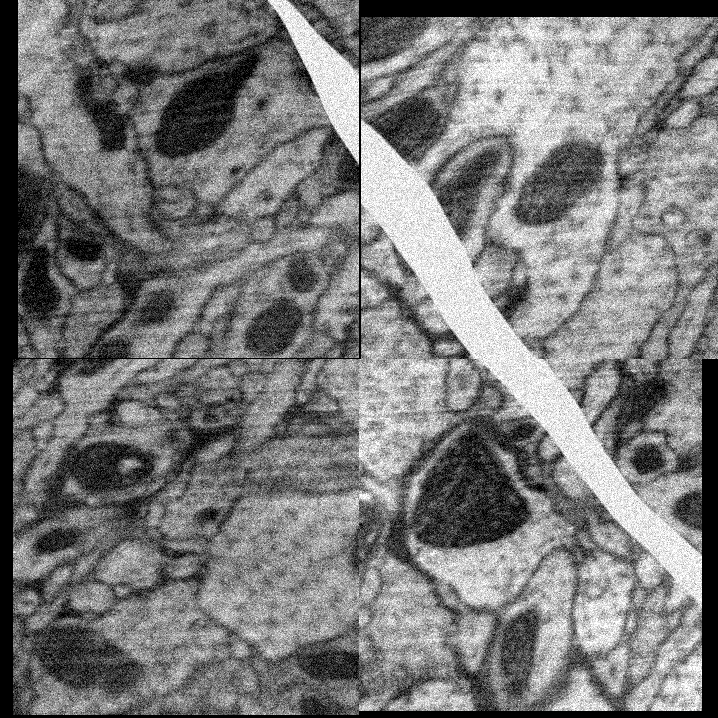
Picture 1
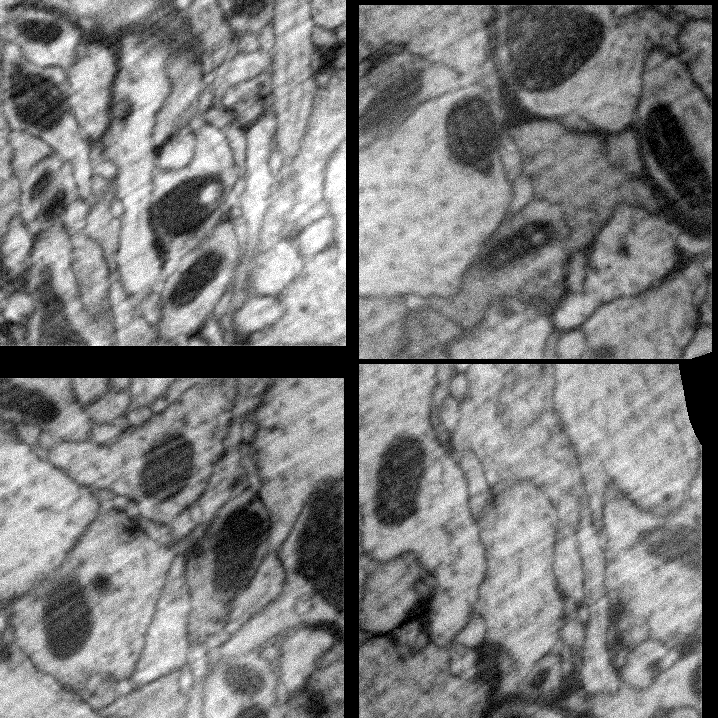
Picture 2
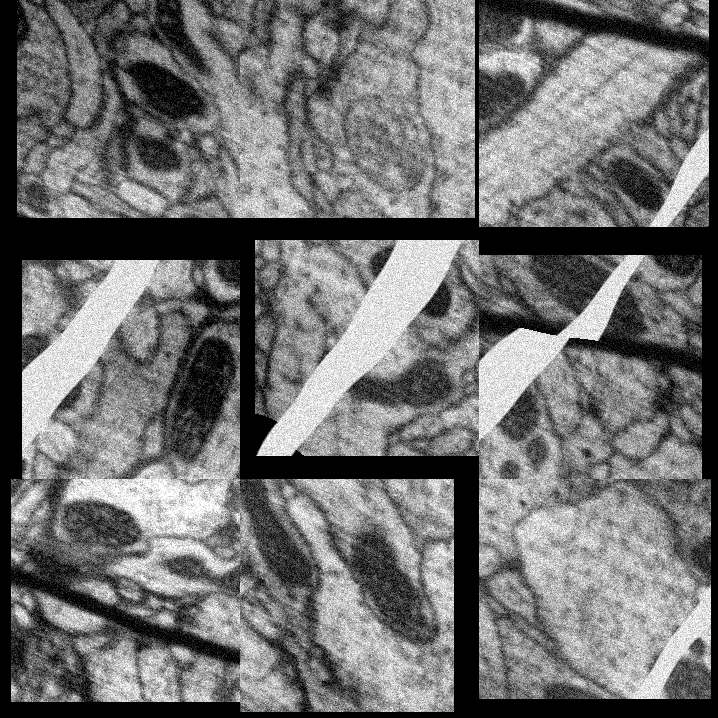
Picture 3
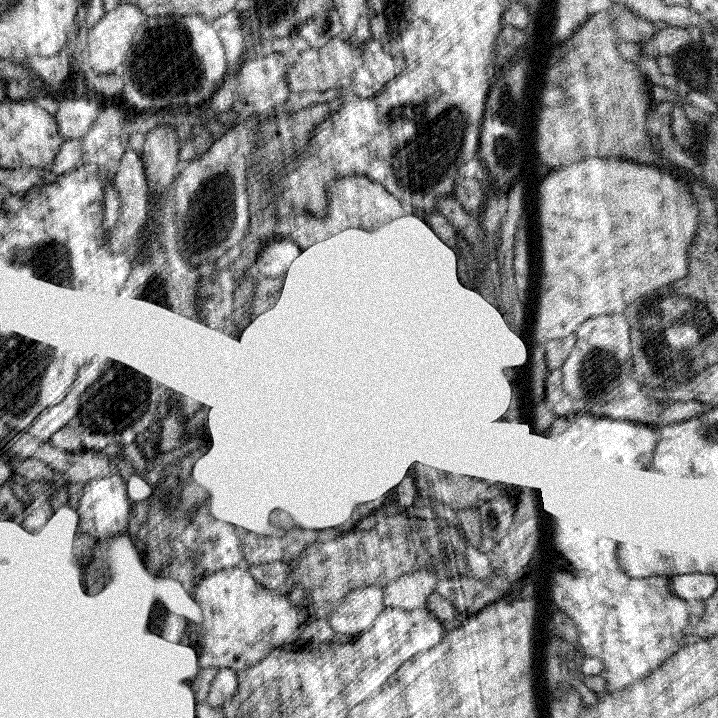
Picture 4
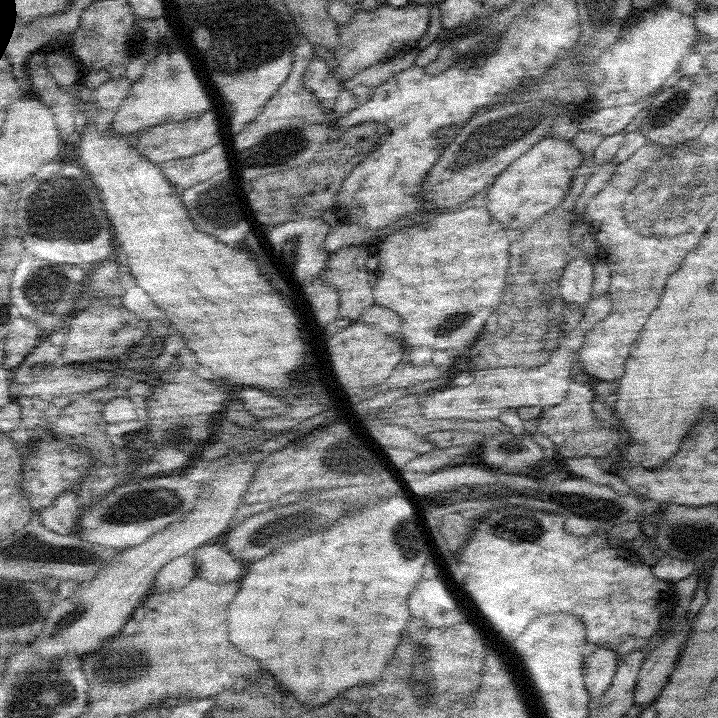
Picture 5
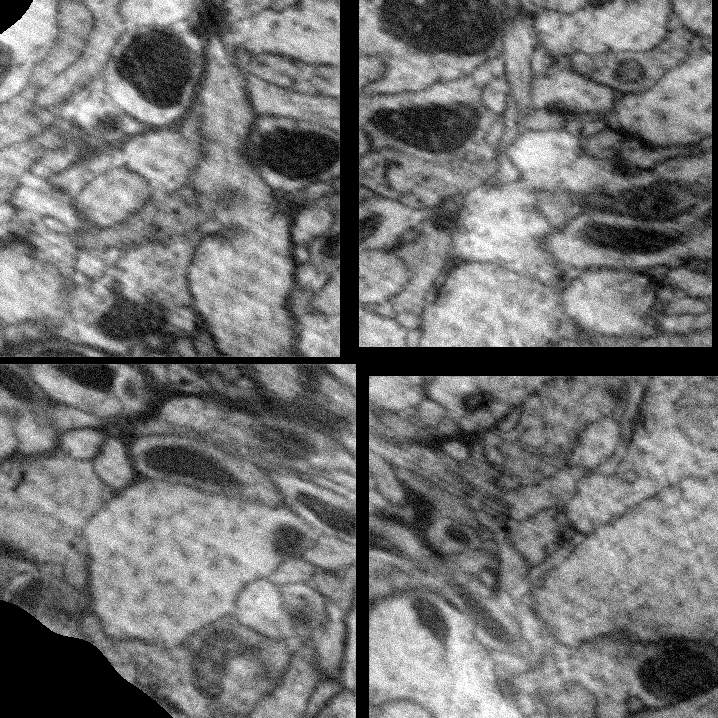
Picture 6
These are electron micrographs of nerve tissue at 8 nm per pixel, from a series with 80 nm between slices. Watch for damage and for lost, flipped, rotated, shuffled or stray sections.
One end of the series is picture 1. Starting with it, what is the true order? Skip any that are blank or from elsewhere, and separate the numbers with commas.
1, 2, 3, 5, 6, 4

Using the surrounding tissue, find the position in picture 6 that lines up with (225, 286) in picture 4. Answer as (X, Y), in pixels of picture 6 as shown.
(371, 183)

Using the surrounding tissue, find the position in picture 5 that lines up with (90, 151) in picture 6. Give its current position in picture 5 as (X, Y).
(47, 318)

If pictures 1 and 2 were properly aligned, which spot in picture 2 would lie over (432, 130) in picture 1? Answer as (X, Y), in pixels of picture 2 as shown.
(259, 529)

